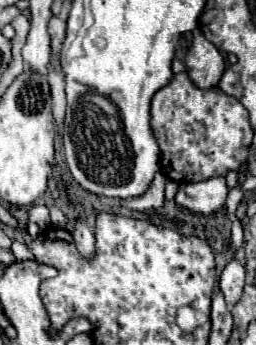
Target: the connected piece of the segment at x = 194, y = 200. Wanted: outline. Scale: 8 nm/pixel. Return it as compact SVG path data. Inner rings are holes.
M223 176L209 178L203 182L185 182L185 184L179 184L175 202L185 206L191 212L213 214L225 206L227 192L229 188Z

